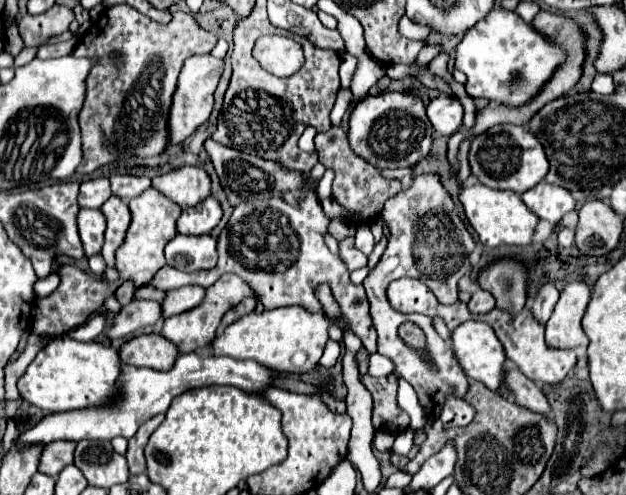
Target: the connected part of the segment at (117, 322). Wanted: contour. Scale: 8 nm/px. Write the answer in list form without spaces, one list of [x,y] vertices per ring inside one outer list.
[[[131,301],[129,305],[121,307],[121,311],[113,317],[105,337],[109,341],[123,339],[131,335],[139,327],[153,325],[161,317],[161,305],[157,301]]]

